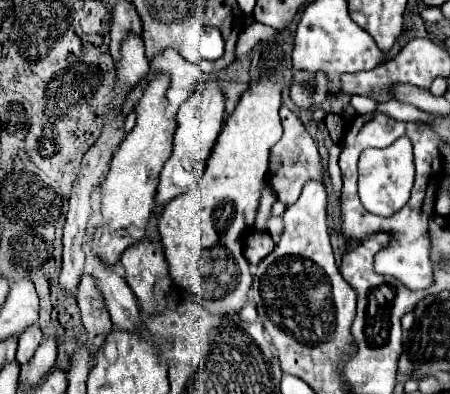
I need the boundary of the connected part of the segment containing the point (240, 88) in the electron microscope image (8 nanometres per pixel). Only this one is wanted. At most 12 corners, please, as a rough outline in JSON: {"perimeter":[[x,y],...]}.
{"perimeter":[[222,82],[226,92],[226,114],[232,112],[246,84]]}

